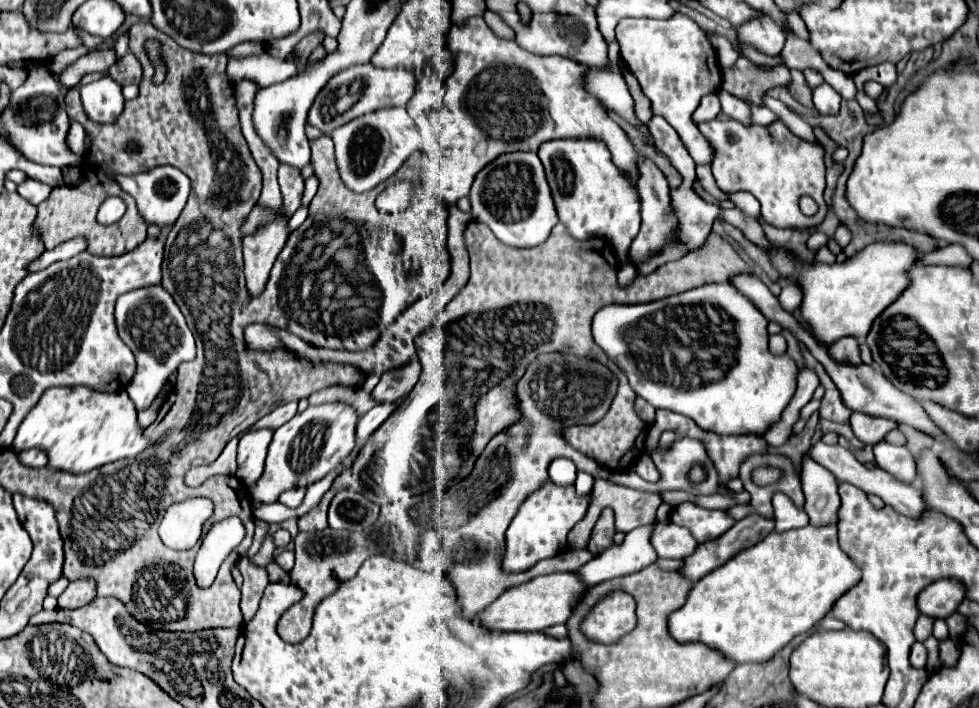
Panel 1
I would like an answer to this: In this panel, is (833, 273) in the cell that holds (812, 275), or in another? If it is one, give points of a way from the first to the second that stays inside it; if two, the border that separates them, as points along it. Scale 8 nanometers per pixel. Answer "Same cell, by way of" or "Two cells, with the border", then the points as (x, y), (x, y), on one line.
Same cell, by way of (822, 275)

